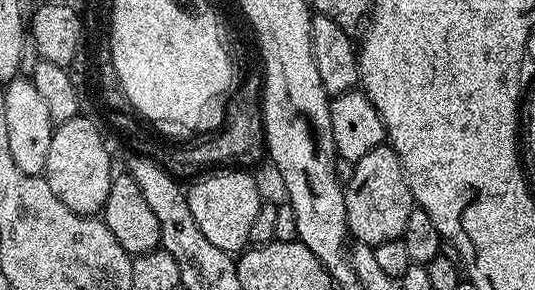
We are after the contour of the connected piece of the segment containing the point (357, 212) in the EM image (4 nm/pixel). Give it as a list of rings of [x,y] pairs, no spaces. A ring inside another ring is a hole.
[[[388,143],[375,146],[375,150],[356,160],[351,182],[343,187],[349,234],[356,243],[372,246],[404,237],[407,218],[411,218],[415,201],[409,189],[409,180],[399,162],[399,154],[395,154]]]

